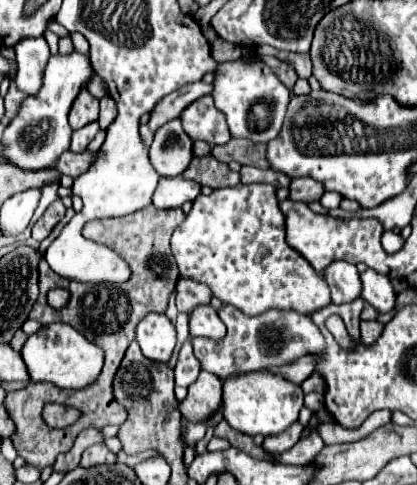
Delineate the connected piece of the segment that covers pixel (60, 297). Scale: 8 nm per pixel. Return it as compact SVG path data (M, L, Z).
M61 288L51 290L51 292L47 294L47 302L49 302L53 308L65 308L67 302L69 302L69 290L61 290Z

